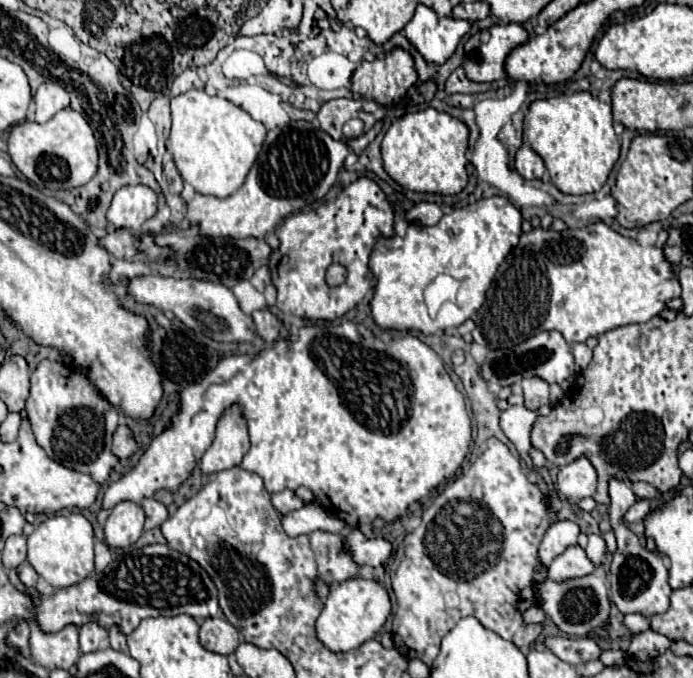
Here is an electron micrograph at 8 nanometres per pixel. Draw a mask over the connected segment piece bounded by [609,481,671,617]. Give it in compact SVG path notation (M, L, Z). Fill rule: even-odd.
M611 481L609 495L611 495L609 519L619 543L611 559L611 599L621 613L643 613L647 617L665 613L669 609L669 595L671 595L669 571L663 565L661 555L655 551L649 551L647 547L641 547L637 535L633 535L623 523L623 513L637 501L637 497L631 491L631 487L623 481Z

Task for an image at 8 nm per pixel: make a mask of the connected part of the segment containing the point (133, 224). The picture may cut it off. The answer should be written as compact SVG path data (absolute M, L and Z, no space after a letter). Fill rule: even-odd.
M125 185L115 193L107 211L107 221L113 227L123 225L139 233L139 229L143 229L143 225L155 215L155 211L157 195L153 189L149 189L147 185Z

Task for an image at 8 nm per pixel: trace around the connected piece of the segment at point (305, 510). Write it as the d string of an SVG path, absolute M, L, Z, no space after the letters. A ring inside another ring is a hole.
M305 503L301 509L283 515L283 529L289 537L309 535L313 531L339 533L345 529L345 523L327 515L317 503Z

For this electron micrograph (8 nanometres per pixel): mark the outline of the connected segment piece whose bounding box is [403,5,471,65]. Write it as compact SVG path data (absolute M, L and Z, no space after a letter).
M419 5L403 33L427 63L443 65L443 61L455 53L461 37L469 31L469 27L471 25L467 21L437 17L433 9Z

